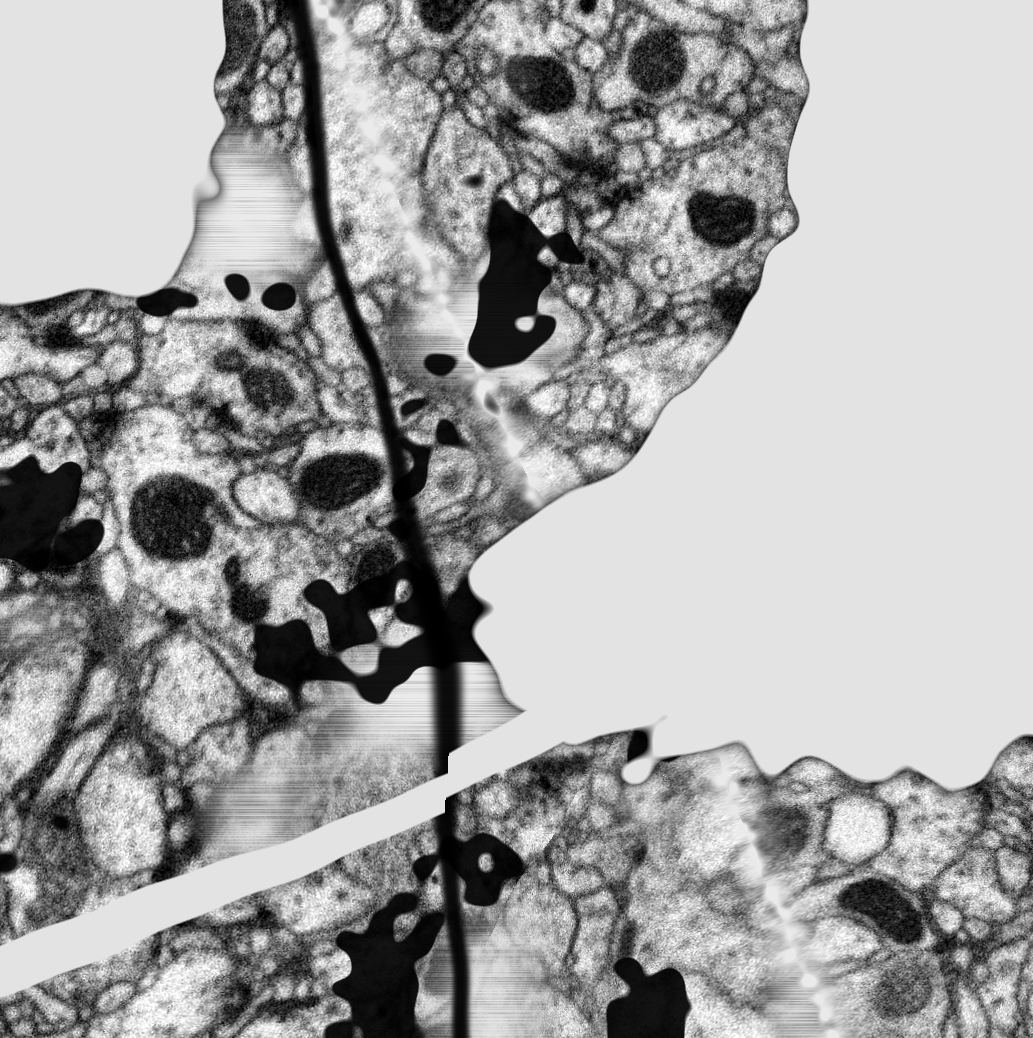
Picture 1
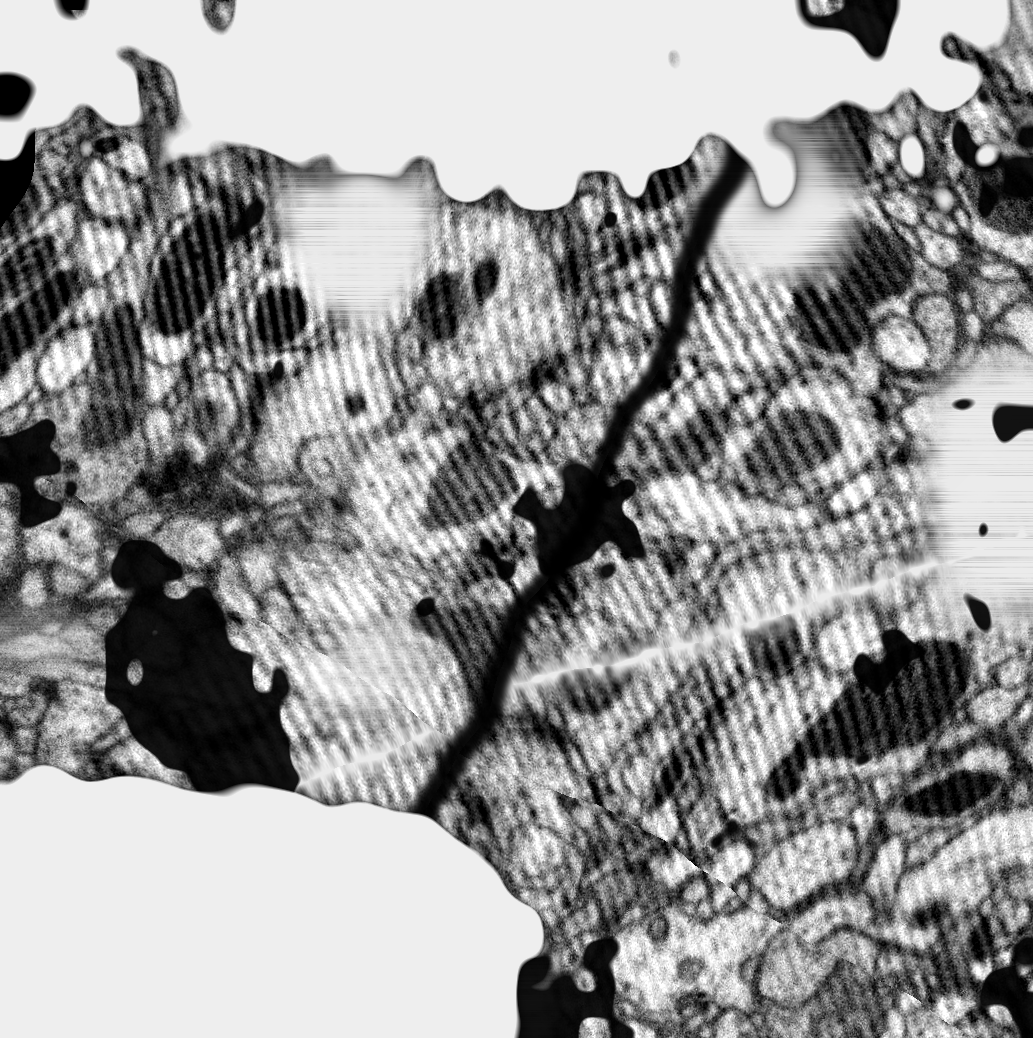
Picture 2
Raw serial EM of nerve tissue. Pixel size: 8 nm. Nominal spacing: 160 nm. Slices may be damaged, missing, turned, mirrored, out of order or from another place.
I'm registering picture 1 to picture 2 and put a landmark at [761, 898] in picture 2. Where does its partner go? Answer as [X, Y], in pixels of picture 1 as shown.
[234, 736]

